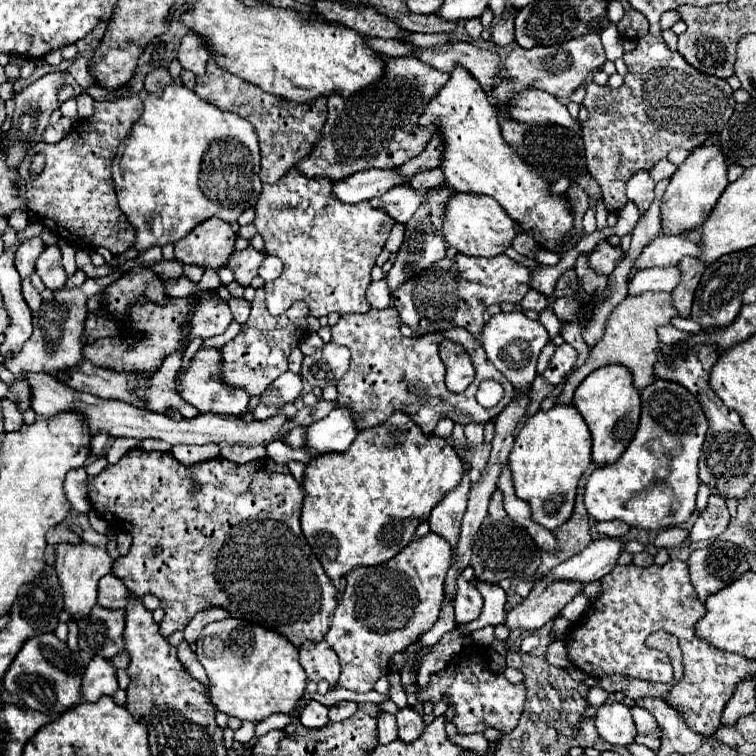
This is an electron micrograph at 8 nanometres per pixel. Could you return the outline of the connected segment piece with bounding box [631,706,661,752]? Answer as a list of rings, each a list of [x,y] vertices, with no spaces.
[[[633,706],[631,712],[633,712],[633,718],[635,718],[635,726],[637,726],[635,742],[645,744],[647,748],[657,752],[661,742],[659,742],[659,726],[655,724],[655,718],[645,708],[639,708],[639,706]]]

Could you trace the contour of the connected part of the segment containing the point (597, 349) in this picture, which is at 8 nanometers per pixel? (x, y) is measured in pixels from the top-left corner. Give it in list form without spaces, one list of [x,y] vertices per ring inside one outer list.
[[[645,292],[643,296],[627,296],[617,308],[615,312],[609,316],[609,322],[605,326],[605,334],[603,338],[593,346],[587,362],[579,368],[575,368],[569,376],[567,382],[563,386],[563,392],[557,396],[555,404],[571,404],[573,392],[577,390],[577,386],[583,382],[583,378],[587,378],[593,370],[607,366],[607,364],[621,364],[625,368],[629,368],[629,372],[633,374],[633,384],[635,388],[645,388],[651,380],[653,380],[653,364],[657,362],[657,352],[659,352],[659,340],[657,340],[657,332],[655,328],[669,324],[671,318],[675,318],[677,312],[671,304],[671,294],[669,292]]]

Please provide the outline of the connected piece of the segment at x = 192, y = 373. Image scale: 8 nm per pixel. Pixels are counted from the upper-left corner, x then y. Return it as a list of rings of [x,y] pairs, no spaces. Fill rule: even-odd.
[[[201,348],[193,360],[191,366],[185,372],[179,372],[177,376],[177,392],[181,394],[181,398],[189,404],[193,404],[195,408],[199,408],[199,412],[215,412],[215,414],[225,414],[225,416],[241,416],[247,410],[247,402],[249,396],[243,390],[231,388],[221,380],[221,372],[219,372],[219,360],[221,354],[217,348]]]

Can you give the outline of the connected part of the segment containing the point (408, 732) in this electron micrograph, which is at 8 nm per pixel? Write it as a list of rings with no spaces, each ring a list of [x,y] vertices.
[[[403,708],[397,712],[397,726],[399,726],[399,738],[405,742],[413,742],[425,730],[423,716],[413,708]]]

